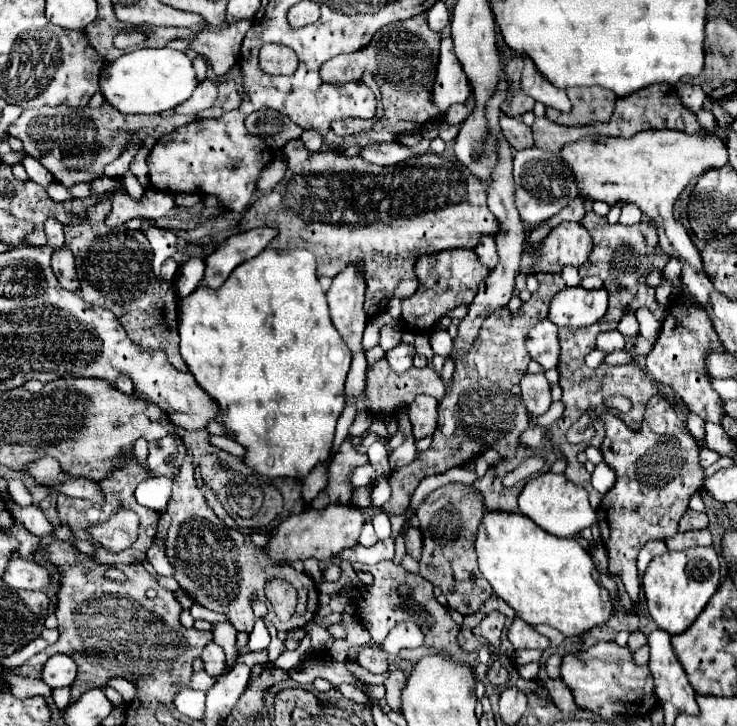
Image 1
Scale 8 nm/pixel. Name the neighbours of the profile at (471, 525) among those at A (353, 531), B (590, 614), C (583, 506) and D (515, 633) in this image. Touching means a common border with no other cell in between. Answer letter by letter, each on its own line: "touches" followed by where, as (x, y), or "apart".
A: apart
B: touches (477, 556)
C: apart
D: apart

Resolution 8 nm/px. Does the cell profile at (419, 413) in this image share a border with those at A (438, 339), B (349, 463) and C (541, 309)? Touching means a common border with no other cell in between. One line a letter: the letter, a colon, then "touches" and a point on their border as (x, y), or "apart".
A: apart
B: apart
C: touches (437, 420)

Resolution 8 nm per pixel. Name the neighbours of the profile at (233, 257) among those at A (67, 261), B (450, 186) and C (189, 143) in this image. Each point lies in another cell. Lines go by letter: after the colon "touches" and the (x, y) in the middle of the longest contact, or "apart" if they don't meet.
A: apart
B: touches (262, 226)
C: apart

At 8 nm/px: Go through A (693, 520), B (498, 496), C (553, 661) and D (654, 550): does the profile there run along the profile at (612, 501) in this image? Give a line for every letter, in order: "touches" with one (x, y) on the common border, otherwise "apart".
A: touches (679, 520)
B: apart
C: apart
D: touches (641, 549)

